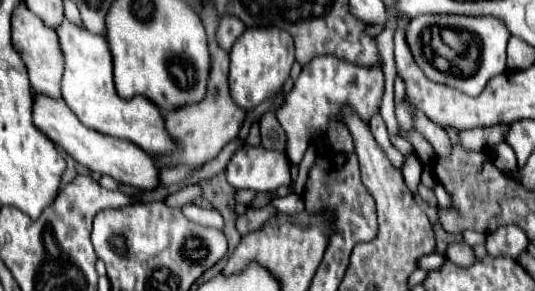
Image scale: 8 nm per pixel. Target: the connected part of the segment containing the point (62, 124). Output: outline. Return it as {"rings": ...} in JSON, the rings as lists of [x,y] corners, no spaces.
{"rings":[[[37,96],[33,104],[33,122],[37,124],[37,128],[41,128],[41,132],[45,132],[55,144],[61,144],[79,164],[87,166],[91,172],[107,174],[115,178],[119,184],[133,186],[139,190],[157,190],[163,186],[159,178],[159,168],[157,164],[153,164],[153,158],[147,152],[143,152],[137,144],[129,140],[109,138],[83,126],[63,100]]]}

